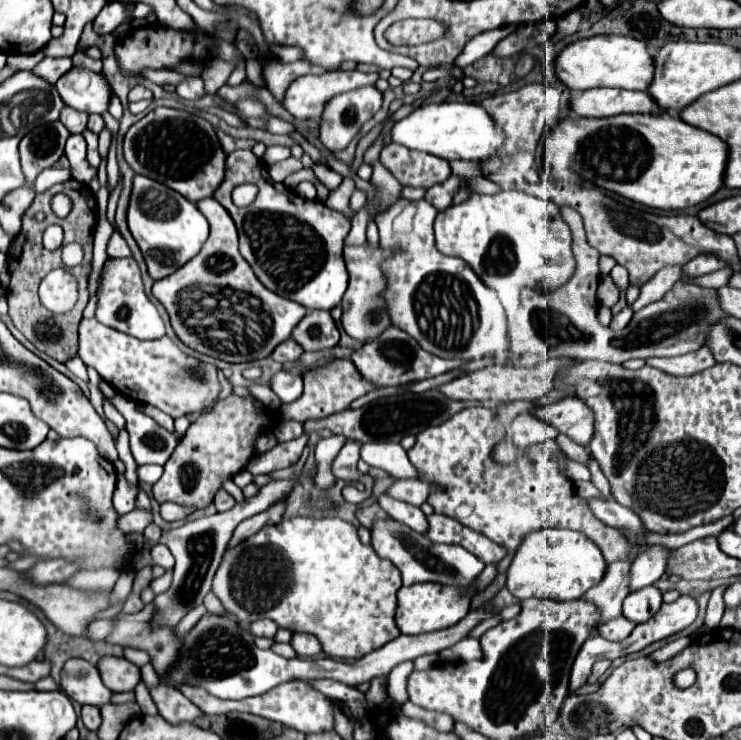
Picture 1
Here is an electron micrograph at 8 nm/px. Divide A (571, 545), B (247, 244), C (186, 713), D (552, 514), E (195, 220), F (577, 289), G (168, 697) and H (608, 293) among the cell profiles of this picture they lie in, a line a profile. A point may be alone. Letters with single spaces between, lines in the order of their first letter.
A
B
C G
D
E
F
H

